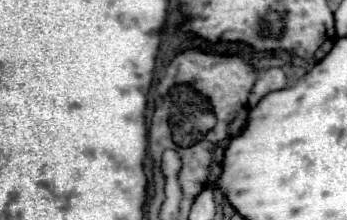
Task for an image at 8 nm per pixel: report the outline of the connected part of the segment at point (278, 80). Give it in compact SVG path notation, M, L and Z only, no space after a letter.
M269 68L269 72L265 72L253 86L251 90L251 96L249 96L249 106L257 106L257 102L269 94L269 92L275 92L275 90L283 90L287 86L287 78L285 78L285 72L281 68Z

